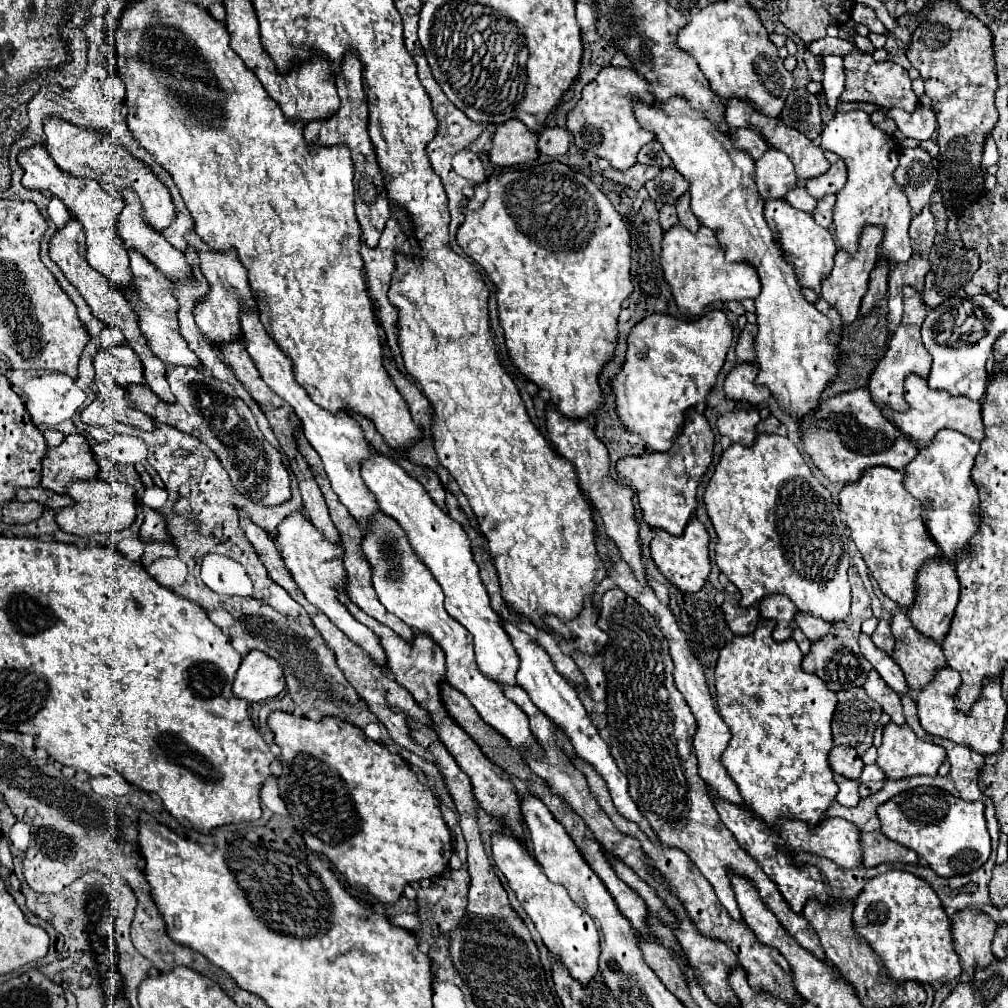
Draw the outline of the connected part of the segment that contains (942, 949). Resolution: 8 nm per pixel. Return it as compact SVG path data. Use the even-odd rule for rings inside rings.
M889 870L865 884L855 900L853 922L859 936L881 956L889 976L895 980L915 980L919 984L951 982L961 976L959 956L953 948L951 924L933 888L901 870Z

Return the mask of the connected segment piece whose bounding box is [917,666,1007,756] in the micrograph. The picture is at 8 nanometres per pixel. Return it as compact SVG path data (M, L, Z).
M943 668L937 672L931 684L927 684L919 698L917 698L917 710L919 710L919 720L921 726L927 734L947 738L951 742L969 746L973 752L979 752L983 756L989 754L1001 754L1001 740L1003 740L1003 730L1005 730L1005 720L1007 720L1007 704L1001 696L1001 686L999 680L987 680L985 688L985 698L981 698L969 714L961 714L955 710L955 692L959 686L959 674L953 668Z

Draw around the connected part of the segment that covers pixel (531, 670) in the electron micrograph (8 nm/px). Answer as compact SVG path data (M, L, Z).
M501 620L501 626L503 626L505 632L511 636L511 642L513 642L513 646L515 646L515 650L517 650L517 654L519 654L519 660L521 660L519 672L517 672L517 684L523 686L523 688L529 692L533 704L535 704L547 718L551 718L555 724L559 724L559 726L565 730L565 734L567 734L567 736L571 738L571 742L573 742L573 748L575 748L577 756L581 756L581 758L587 760L591 766L595 766L595 770L603 776L603 780L605 780L607 786L609 786L609 792L611 792L611 798L613 798L613 804L615 804L617 812L619 812L621 816L625 816L627 820L637 822L639 828L641 828L651 840L657 840L653 828L649 828L649 822L639 814L635 802L631 800L631 796L629 796L629 792L627 792L627 780L625 780L623 772L617 768L613 756L609 754L607 742L599 736L599 730L593 726L593 722L591 722L587 710L583 708L583 704L581 704L581 700L579 700L579 696L577 696L575 686L571 686L571 684L557 672L557 668L555 668L555 664L551 662L551 658L547 656L547 652L545 652L533 638L529 638L525 632L521 632L517 626L513 626L513 624L505 622L505 620Z

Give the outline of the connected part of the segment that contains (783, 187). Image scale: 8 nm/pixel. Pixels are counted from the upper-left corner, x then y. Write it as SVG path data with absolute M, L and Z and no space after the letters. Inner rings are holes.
M769 148L765 156L757 162L757 188L763 198L783 198L789 190L797 188L801 182L795 174L795 166L787 154Z

